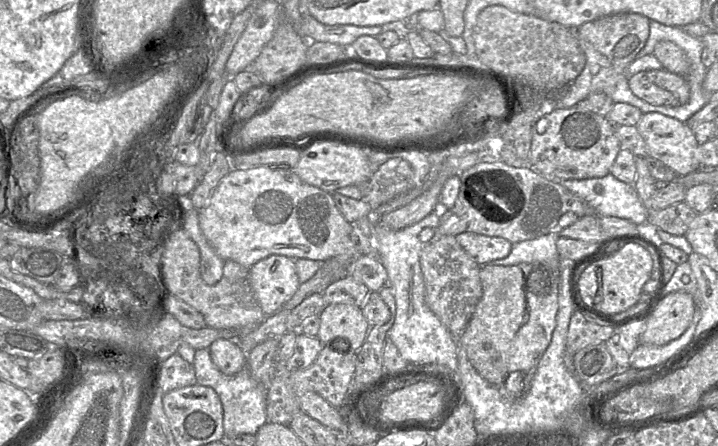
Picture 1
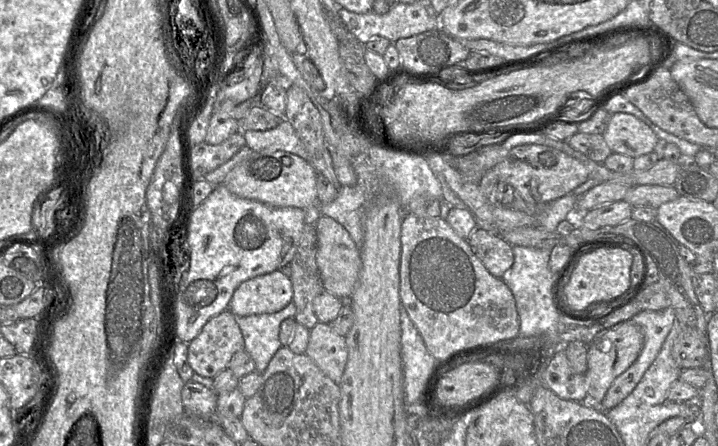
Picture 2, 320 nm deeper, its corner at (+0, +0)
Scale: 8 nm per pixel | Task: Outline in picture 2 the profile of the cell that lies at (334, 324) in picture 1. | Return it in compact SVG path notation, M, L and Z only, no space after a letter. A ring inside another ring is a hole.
M318 321L310 330L305 354L326 376L339 384L348 357L345 336L334 332L330 324Z

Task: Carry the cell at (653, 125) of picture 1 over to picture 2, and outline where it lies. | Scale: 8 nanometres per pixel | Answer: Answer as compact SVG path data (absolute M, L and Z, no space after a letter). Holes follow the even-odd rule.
M611 114L602 135L613 153L636 158L660 148L662 156L661 140L647 124L632 114Z

